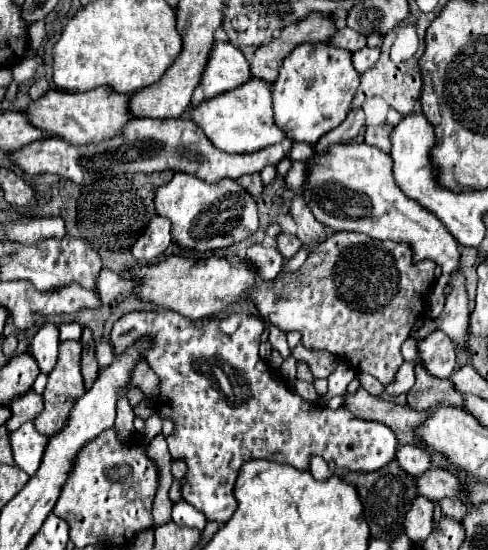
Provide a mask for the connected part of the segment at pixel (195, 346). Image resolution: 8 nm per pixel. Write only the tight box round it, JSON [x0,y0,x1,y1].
[110,310,398,524]

